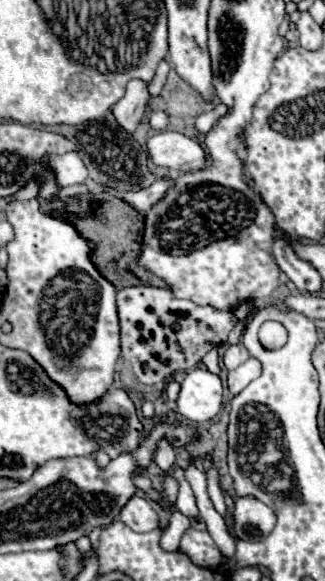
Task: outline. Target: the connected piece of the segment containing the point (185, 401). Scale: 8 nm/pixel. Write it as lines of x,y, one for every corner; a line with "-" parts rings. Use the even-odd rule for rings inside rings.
195,368
181,382
177,398
179,414
191,422
207,422
217,416
223,400
223,384
217,374

